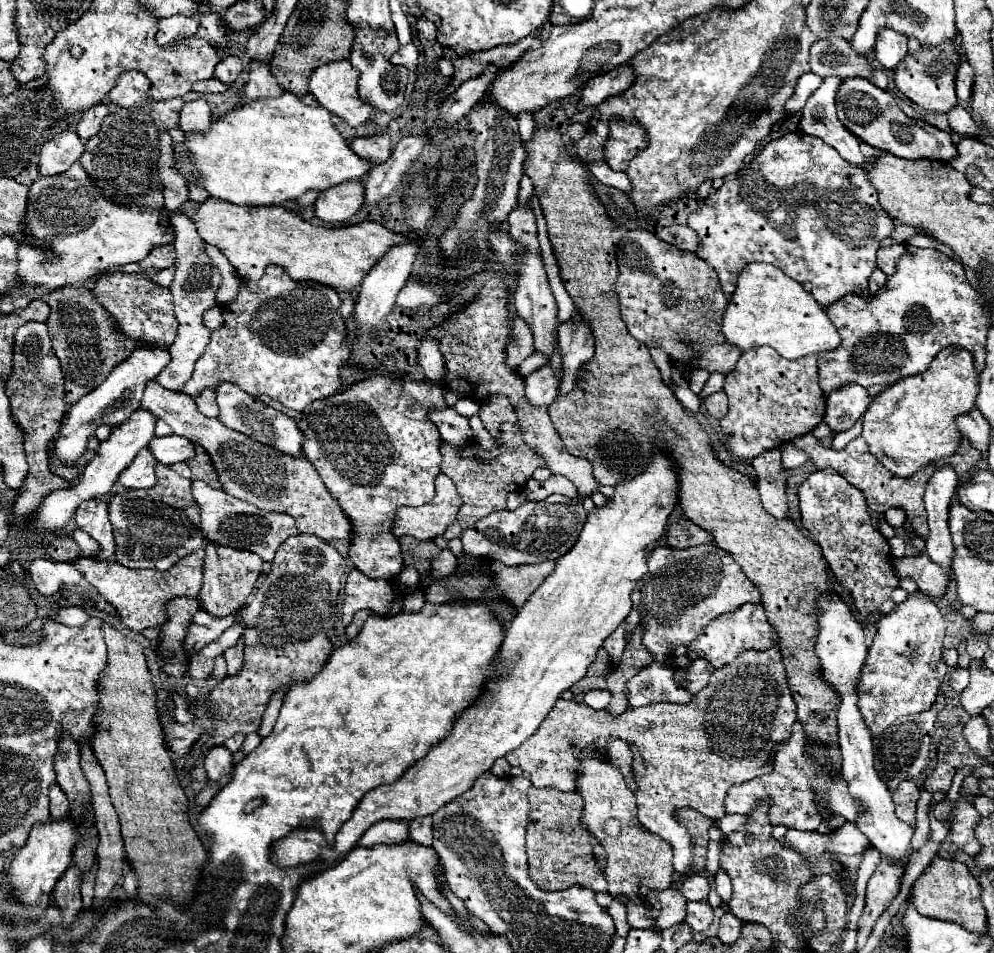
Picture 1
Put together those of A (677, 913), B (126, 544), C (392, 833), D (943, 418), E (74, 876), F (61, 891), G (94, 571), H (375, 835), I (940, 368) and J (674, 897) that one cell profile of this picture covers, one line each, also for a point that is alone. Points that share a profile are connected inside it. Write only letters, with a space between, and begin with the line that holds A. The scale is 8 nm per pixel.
A J
B
C H
D I
E F
G

